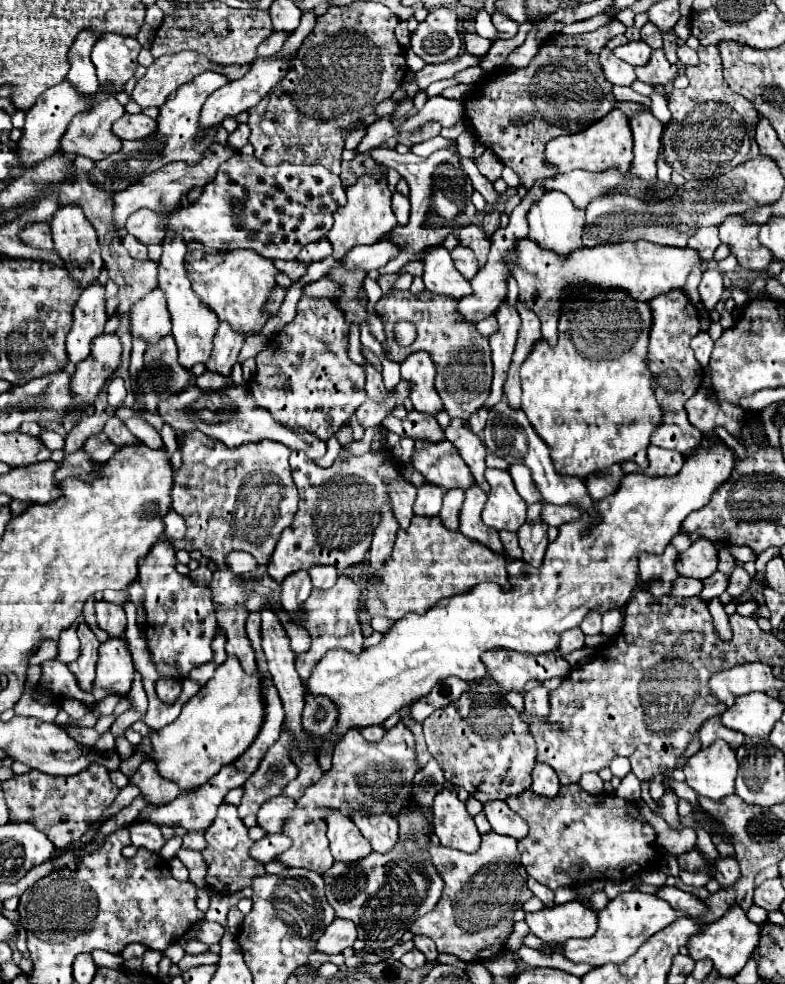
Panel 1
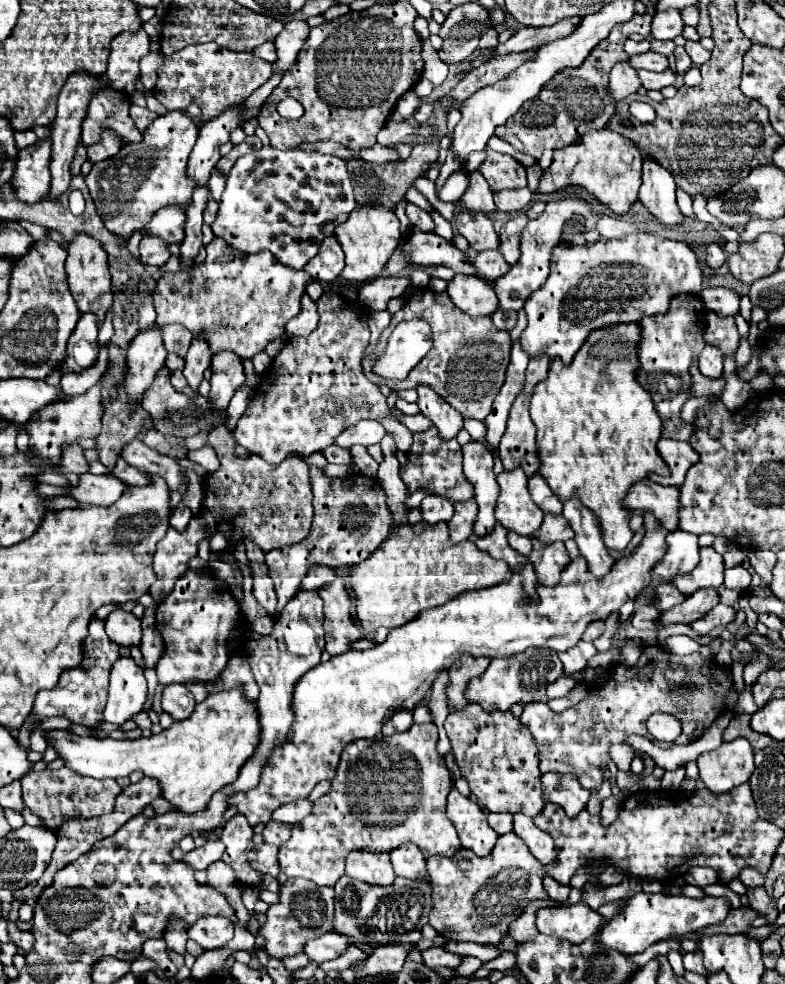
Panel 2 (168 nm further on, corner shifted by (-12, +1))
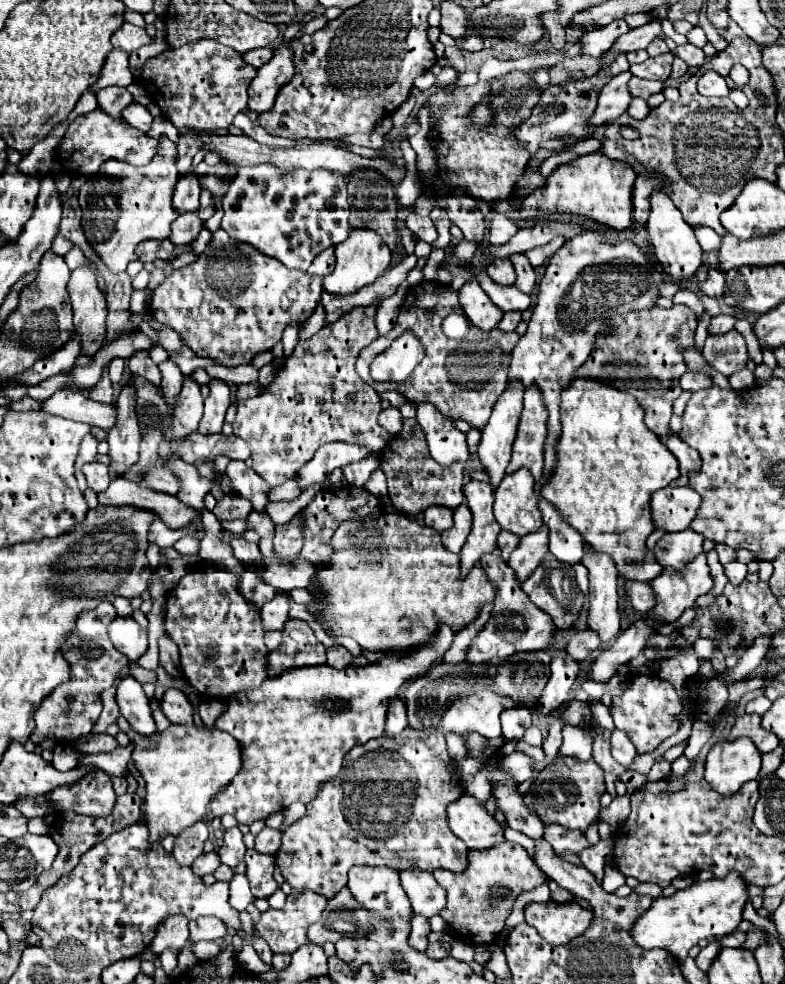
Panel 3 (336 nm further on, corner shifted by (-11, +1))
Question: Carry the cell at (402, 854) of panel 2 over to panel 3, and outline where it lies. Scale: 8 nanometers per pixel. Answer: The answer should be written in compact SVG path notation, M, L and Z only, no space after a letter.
M406 869L406 871L400 871L400 881L406 895L410 897L414 913L432 917L446 907L446 891L438 885L432 873L426 873L420 869L418 871Z

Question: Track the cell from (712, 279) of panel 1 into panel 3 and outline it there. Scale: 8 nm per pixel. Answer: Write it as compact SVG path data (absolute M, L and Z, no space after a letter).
M732 315L712 317L710 325L708 325L708 335L724 335L724 333L728 333L734 327L734 321L736 321L736 317L732 317Z

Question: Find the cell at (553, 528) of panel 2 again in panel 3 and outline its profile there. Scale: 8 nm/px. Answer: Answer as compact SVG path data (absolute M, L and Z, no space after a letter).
M540 527L540 531L532 535L524 535L520 539L520 547L512 551L508 559L508 567L512 567L518 583L524 583L528 575L540 565L542 557L548 553L548 527Z

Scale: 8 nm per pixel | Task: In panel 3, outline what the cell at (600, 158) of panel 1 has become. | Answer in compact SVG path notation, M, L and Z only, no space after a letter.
M600 151L574 159L568 165L560 165L552 171L546 187L526 197L518 209L518 219L544 219L550 213L572 213L592 219L608 229L624 231L632 225L632 183L636 173L628 163L612 161Z

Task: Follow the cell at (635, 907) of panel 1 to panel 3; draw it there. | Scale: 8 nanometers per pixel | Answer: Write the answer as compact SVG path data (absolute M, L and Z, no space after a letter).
M730 871L724 879L712 877L708 881L696 881L694 885L676 891L672 897L654 899L652 907L636 921L632 937L642 949L660 947L682 961L688 957L688 951L698 941L716 939L736 931L742 921L742 909L748 899L748 883L736 871Z

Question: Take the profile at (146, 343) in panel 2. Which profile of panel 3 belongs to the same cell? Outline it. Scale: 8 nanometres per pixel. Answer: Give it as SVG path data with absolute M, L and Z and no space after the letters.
M126 385L116 401L118 423L108 431L108 457L112 477L124 477L124 473L138 461L140 447L140 425L136 419L136 391L132 385Z

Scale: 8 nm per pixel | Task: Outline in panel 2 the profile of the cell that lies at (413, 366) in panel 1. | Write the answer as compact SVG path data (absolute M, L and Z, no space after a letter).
M421 385L421 387L417 387L417 393L419 393L417 405L419 405L421 413L435 423L441 437L445 437L445 439L455 437L459 433L459 429L463 427L461 415L457 415L457 411L453 411L453 407L449 407L449 403L445 403L441 399L441 395L437 395L431 387Z

